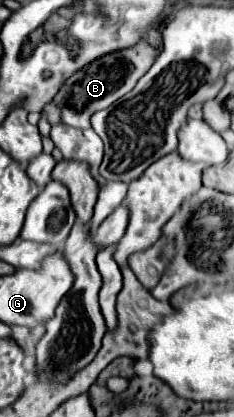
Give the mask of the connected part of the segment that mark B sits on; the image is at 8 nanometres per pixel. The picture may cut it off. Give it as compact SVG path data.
M141 41L129 51L115 51L111 55L105 55L103 59L97 59L95 63L89 63L87 67L83 67L83 71L77 71L71 79L67 79L63 89L53 99L61 109L63 123L77 127L77 129L89 129L91 115L95 111L107 109L117 99L121 99L125 93L129 93L137 85L139 77L147 73L147 67L151 67L157 55L159 53L147 41Z

